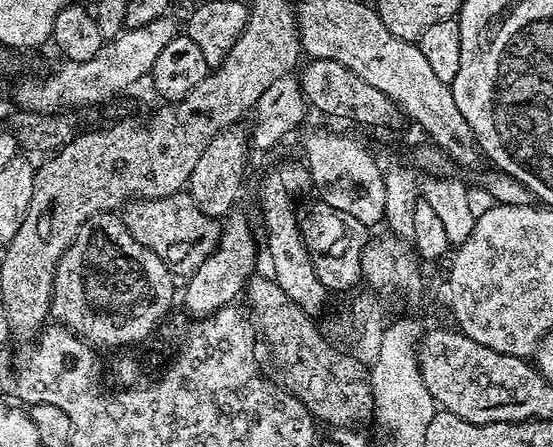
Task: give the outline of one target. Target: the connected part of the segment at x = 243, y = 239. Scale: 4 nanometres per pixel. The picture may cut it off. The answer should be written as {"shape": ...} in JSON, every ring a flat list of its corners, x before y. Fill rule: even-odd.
{"shape":[[240,210,234,211,224,221,221,230,221,241,217,249,210,254,207,262,199,266,192,276,188,277,185,288,185,308,193,318,212,316,219,309,232,305,237,295,246,291,249,277,254,275,257,264,257,240,245,229,245,216]]}

